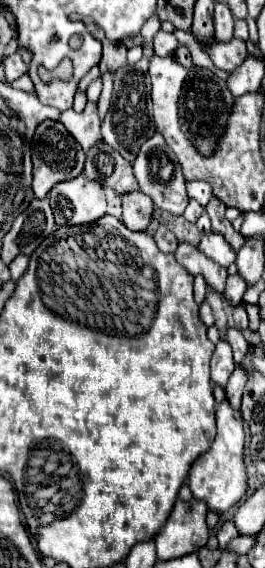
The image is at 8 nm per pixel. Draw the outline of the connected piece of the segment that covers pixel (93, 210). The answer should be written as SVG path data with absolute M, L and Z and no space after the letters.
M83 175L71 181L61 181L51 193L61 193L65 201L71 201L71 225L93 223L105 215L105 193L101 183L85 179Z

